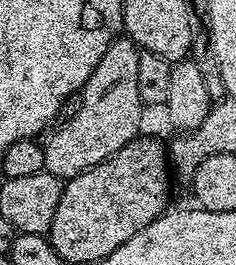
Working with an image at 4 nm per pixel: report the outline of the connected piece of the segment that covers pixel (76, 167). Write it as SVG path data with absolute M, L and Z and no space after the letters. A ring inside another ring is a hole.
M120 35L112 41L109 51L101 55L101 63L97 63L93 75L89 75L89 79L83 85L81 96L78 98L79 110L43 145L43 168L46 172L60 179L76 177L89 171L97 163L108 161L117 151L121 151L121 147L125 147L125 143L140 136L139 124L142 123L145 112L143 100L137 91L137 59L140 52L139 46L130 37Z

